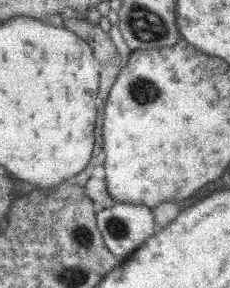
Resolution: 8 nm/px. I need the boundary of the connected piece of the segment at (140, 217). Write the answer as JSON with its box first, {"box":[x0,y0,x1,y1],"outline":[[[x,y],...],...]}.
{"box":[97,202,158,263],"outline":[[[116,202],[112,207],[97,212],[97,228],[105,247],[123,263],[137,251],[158,227],[151,207]]]}

